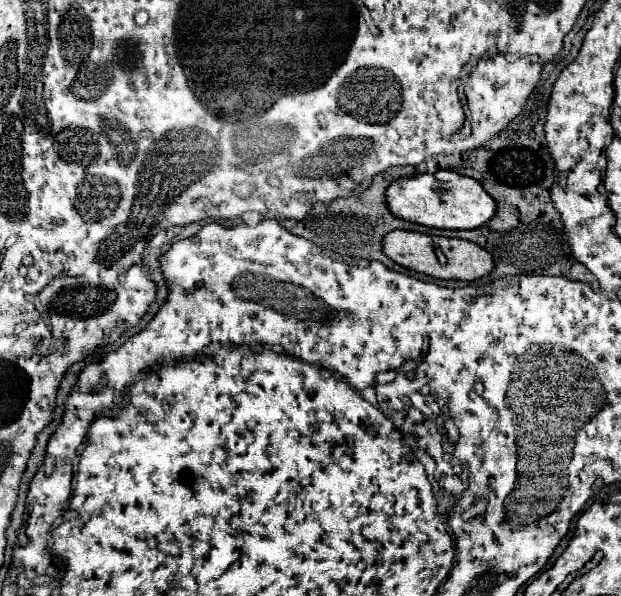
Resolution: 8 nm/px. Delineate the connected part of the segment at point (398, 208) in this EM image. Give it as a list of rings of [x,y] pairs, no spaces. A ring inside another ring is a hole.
[[[444,169],[432,175],[424,173],[412,179],[396,179],[386,191],[386,201],[396,217],[436,229],[476,229],[496,215],[496,201],[476,179]],[[440,187],[452,187],[452,191],[444,193]]]

